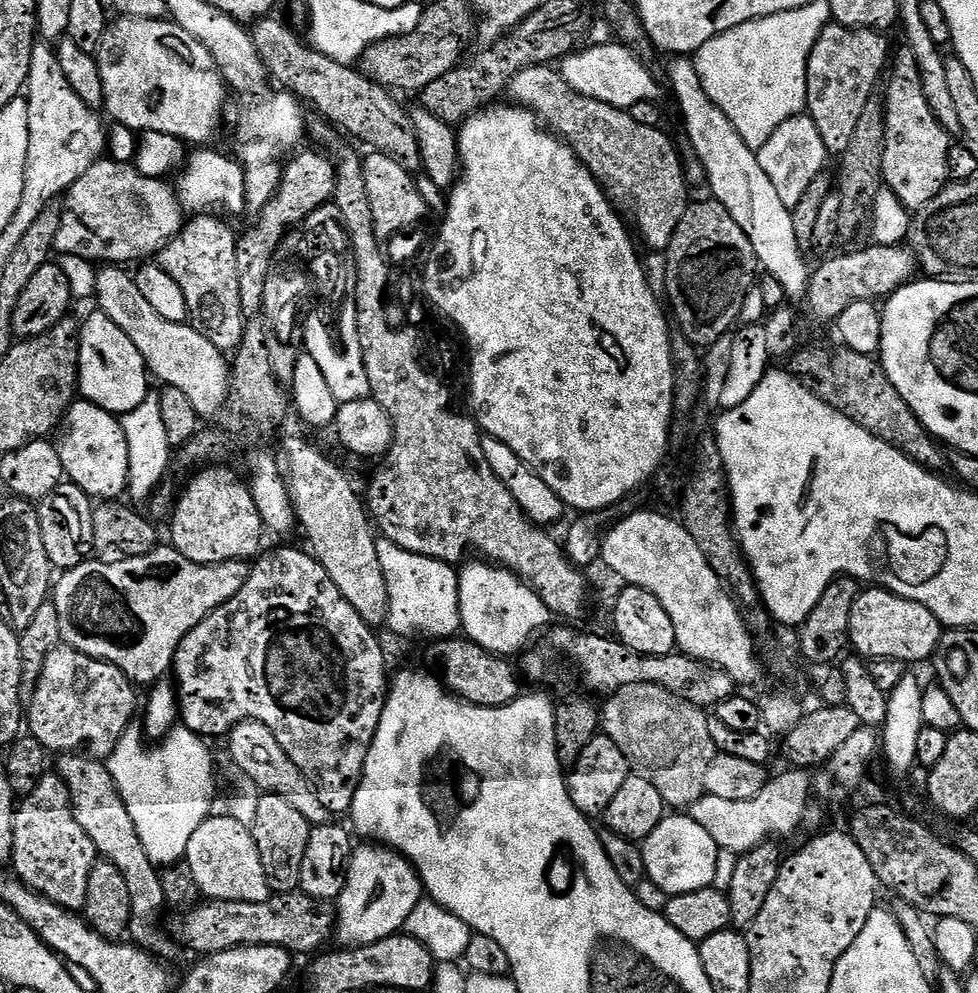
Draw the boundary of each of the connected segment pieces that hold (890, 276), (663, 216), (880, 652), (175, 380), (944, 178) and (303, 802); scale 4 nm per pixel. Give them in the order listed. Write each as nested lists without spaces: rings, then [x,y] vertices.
[[[867,246],[849,256],[833,255],[820,269],[813,271],[808,284],[806,305],[816,320],[836,322],[844,310],[856,302],[884,302],[917,275],[916,254],[908,246]]]
[[[547,64],[523,68],[517,76],[513,76],[507,95],[513,96],[511,99],[519,107],[533,112],[547,131],[559,136],[565,144],[572,147],[576,157],[588,167],[590,174],[600,183],[617,212],[630,221],[635,235],[639,239],[640,236],[644,239],[646,247],[653,248],[654,251],[660,253],[668,249],[674,238],[674,230],[678,230],[678,222],[682,222],[682,214],[686,214],[688,209],[690,185],[686,175],[685,161],[683,159],[680,161],[680,154],[672,145],[671,138],[664,133],[663,127],[641,126],[638,122],[634,122],[631,111],[579,96],[564,81],[564,77],[560,75],[559,71]]]
[[[883,586],[865,587],[854,602],[854,610],[850,610],[848,639],[851,647],[856,647],[861,652],[857,653],[864,658],[898,658],[915,666],[919,660],[931,661],[935,657],[941,635],[940,619],[926,610],[926,606],[889,592]]]
[[[104,266],[97,271],[95,299],[100,300],[99,311],[106,313],[110,322],[114,322],[114,326],[118,326],[118,330],[122,330],[122,334],[126,334],[126,338],[130,338],[130,342],[138,346],[138,354],[142,354],[149,373],[155,379],[157,376],[161,380],[159,382],[161,385],[174,390],[182,390],[182,394],[190,398],[194,410],[201,418],[208,418],[215,412],[223,413],[228,402],[228,381],[230,379],[230,364],[225,353],[220,352],[212,342],[206,342],[206,338],[202,338],[202,334],[198,334],[198,330],[194,330],[191,324],[187,322],[175,324],[162,318],[158,310],[154,310],[150,302],[146,302],[142,290],[138,290],[135,279],[124,272],[127,271],[120,266]]]
[[[900,46],[900,49],[898,49],[897,52],[895,49],[894,55],[891,57],[891,60],[890,60],[890,71],[887,73],[887,76],[886,76],[886,84],[887,84],[887,80],[888,80],[888,96],[886,95],[886,99],[884,100],[884,109],[886,110],[886,146],[884,147],[884,157],[882,158],[882,166],[884,167],[884,182],[885,182],[886,187],[888,187],[889,190],[892,191],[894,195],[896,195],[896,197],[898,198],[898,202],[902,202],[902,206],[906,206],[910,210],[923,210],[927,208],[931,200],[936,199],[936,196],[940,192],[945,191],[945,189],[947,189],[950,183],[950,177],[948,175],[948,155],[950,154],[950,150],[952,149],[954,140],[953,140],[953,137],[949,134],[949,132],[947,132],[944,129],[944,127],[941,126],[941,124],[938,122],[938,118],[934,118],[934,110],[930,110],[930,102],[926,100],[926,90],[924,90],[922,86],[922,74],[918,70],[918,62],[914,58],[914,50],[910,50],[907,46]]]
[[[242,722],[228,733],[226,743],[228,752],[240,771],[239,775],[253,780],[261,793],[286,798],[286,802],[290,802],[290,806],[294,806],[294,810],[298,810],[298,814],[302,814],[302,818],[306,818],[308,824],[315,826],[333,823],[334,813],[326,810],[322,802],[318,802],[318,794],[311,782],[304,777],[302,770],[298,770],[298,766],[294,766],[294,762],[290,762],[286,750],[278,746],[278,738],[274,738],[274,734],[270,734],[270,730],[262,726],[262,722]]]

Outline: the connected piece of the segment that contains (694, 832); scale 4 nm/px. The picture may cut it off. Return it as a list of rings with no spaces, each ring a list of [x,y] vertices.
[[[665,815],[654,834],[642,841],[642,847],[648,879],[662,886],[669,896],[690,894],[694,890],[712,887],[721,849],[717,848],[714,838],[710,838],[710,834],[706,834],[706,830],[692,820],[691,815]]]

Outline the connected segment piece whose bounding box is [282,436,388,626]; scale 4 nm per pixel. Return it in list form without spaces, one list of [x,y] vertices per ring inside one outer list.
[[[292,436],[285,442],[282,460],[286,465],[288,496],[292,499],[292,508],[296,511],[299,527],[304,527],[304,536],[308,539],[307,547],[311,555],[315,556],[316,561],[326,570],[326,574],[330,574],[334,586],[342,590],[342,598],[346,598],[346,602],[350,602],[350,606],[358,610],[358,614],[367,624],[383,625],[388,618],[386,579],[383,577],[376,549],[378,536],[361,493],[360,496],[356,493],[356,488],[348,481],[347,474],[330,457],[323,456],[314,445],[307,444],[300,436]]]

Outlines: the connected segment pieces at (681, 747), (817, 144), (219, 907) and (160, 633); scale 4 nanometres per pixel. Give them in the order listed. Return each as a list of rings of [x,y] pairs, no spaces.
[[[638,683],[623,687],[607,699],[602,708],[602,732],[626,755],[629,771],[654,782],[658,794],[662,794],[665,805],[672,810],[691,809],[694,802],[705,796],[704,779],[706,770],[717,756],[716,743],[710,735],[709,715],[692,703],[670,694],[668,690],[652,683]]]
[[[801,114],[782,122],[774,134],[756,152],[762,170],[766,170],[766,178],[774,182],[774,191],[782,198],[782,206],[794,209],[802,200],[802,194],[810,184],[825,171],[824,163],[830,160],[830,154],[822,142],[822,134],[818,134],[818,126],[814,126],[811,116]]]
[[[299,890],[269,895],[266,902],[208,900],[177,913],[177,916],[167,917],[168,935],[177,945],[184,947],[185,944],[190,951],[200,952],[196,954],[204,958],[244,946],[278,946],[293,954],[316,954],[327,940],[333,939],[336,930],[335,907],[329,901],[308,896]]]
[[[157,546],[153,552],[138,558],[130,558],[125,560],[117,558],[111,562],[105,562],[100,558],[89,558],[84,563],[79,564],[77,568],[69,568],[63,573],[64,576],[55,581],[54,584],[54,603],[58,610],[58,626],[60,627],[60,639],[63,643],[68,644],[74,650],[78,650],[82,654],[86,654],[95,660],[101,660],[107,664],[118,666],[118,670],[122,670],[122,674],[126,674],[131,678],[133,684],[137,686],[151,686],[165,679],[164,675],[169,675],[172,667],[172,659],[176,657],[180,643],[186,634],[190,634],[190,630],[194,630],[194,626],[198,626],[198,622],[202,622],[212,613],[218,606],[222,606],[230,598],[234,598],[235,594],[245,585],[246,578],[249,577],[251,569],[245,561],[232,561],[230,563],[218,564],[200,564],[194,563],[186,558],[176,548],[171,546]]]

